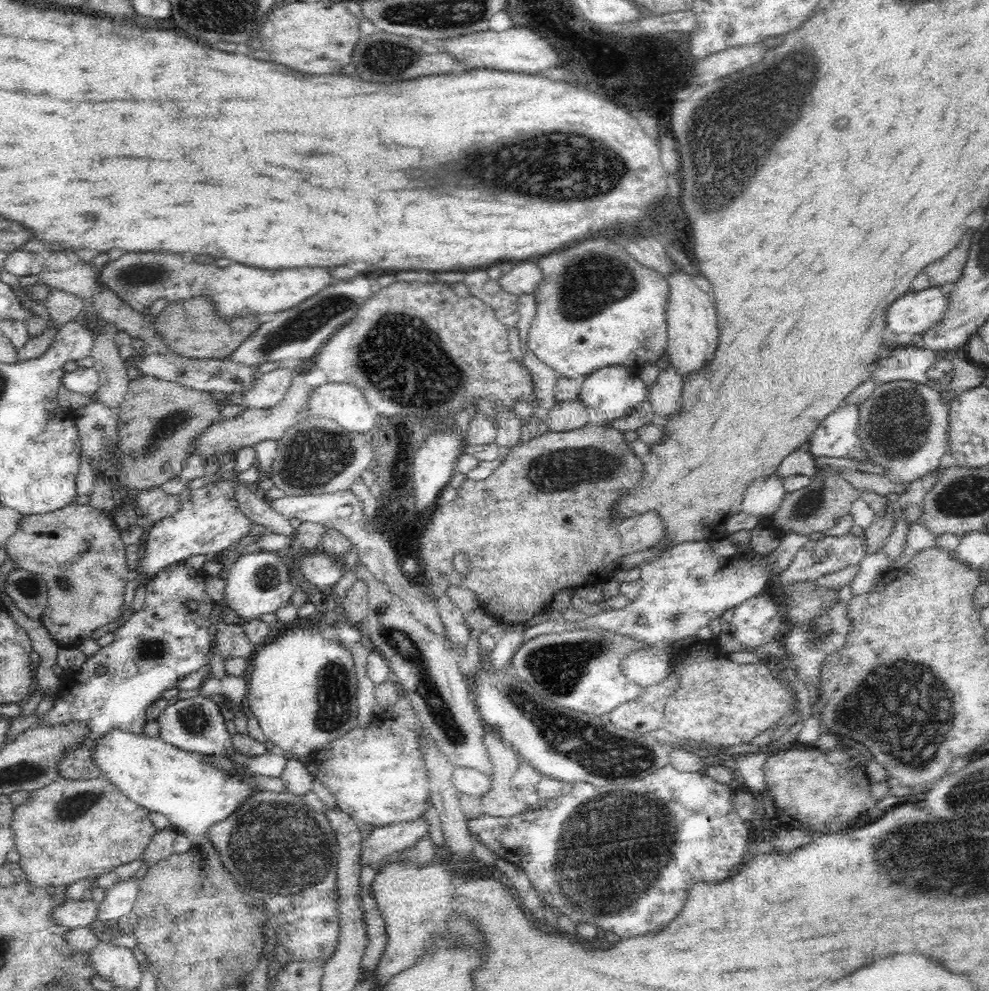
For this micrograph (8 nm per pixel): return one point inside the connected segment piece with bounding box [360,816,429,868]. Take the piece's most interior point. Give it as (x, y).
(382, 841)

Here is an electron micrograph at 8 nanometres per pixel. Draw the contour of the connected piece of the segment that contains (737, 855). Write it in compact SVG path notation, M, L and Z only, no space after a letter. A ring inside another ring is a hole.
M669 763L664 768L647 773L647 776L632 778L626 784L610 784L610 786L596 788L590 783L576 782L572 784L569 793L554 796L545 807L530 809L530 806L523 806L522 814L506 818L480 814L478 818L468 818L467 825L471 838L479 840L499 858L504 858L504 860L516 864L520 869L522 868L540 900L548 902L548 906L552 906L554 910L558 908L556 912L570 916L574 922L588 922L588 924L600 926L604 930L612 930L620 938L630 938L630 936L640 936L640 934L654 932L654 930L666 926L682 910L686 888L690 888L690 884L694 884L698 880L710 882L710 884L722 882L722 880L730 878L730 874L736 870L734 866L742 864L742 856L748 848L748 826L735 813L733 807L735 790L732 785L716 782L702 772L678 772L678 769Z

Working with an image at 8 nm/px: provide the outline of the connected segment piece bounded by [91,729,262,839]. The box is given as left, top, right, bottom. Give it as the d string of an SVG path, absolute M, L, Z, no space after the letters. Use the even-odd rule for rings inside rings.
M114 729L108 731L104 736L101 736L91 748L92 762L95 764L95 766L98 767L98 770L100 772L103 772L103 774L105 774L105 779L107 780L107 782L111 782L120 792L123 792L123 795L126 798L129 798L131 802L135 802L138 806L142 806L150 812L159 812L160 814L167 816L167 818L170 819L173 828L180 831L181 834L184 834L185 836L193 839L199 838L201 835L204 835L209 826L222 822L226 817L229 817L249 796L253 795L254 791L259 791L260 789L262 789L261 786L256 787L250 783L250 774L245 775L244 779L240 780L240 778L236 776L236 769L233 774L230 774L222 771L222 769L214 766L212 763L204 764L204 760L202 760L201 758L202 755L200 753L180 750L179 748L168 744L160 737L153 738L142 733L124 732L122 731L122 729Z

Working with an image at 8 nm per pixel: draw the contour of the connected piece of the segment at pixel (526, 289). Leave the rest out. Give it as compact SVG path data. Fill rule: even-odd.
M534 262L514 263L512 270L502 273L497 283L506 292L519 297L524 294L533 294L543 281L543 274Z

